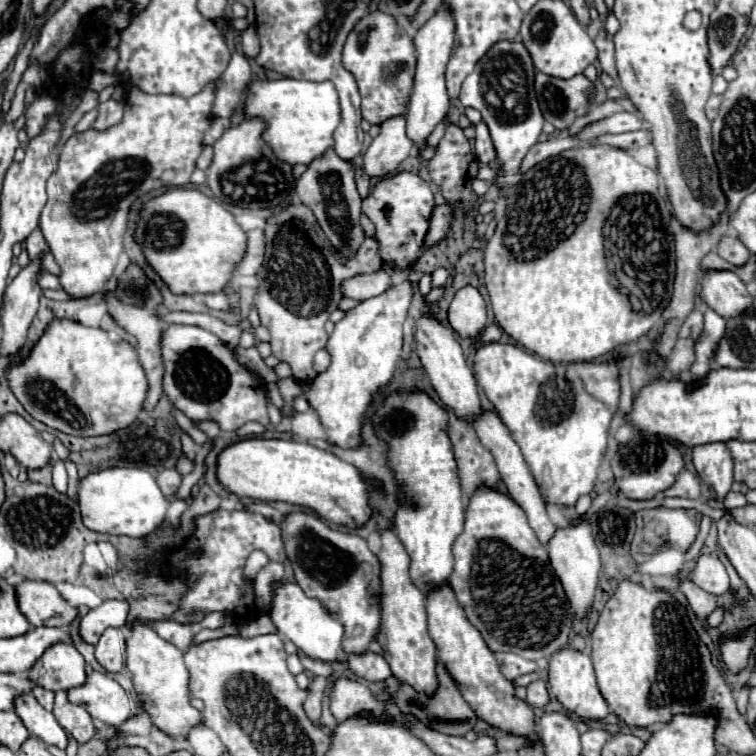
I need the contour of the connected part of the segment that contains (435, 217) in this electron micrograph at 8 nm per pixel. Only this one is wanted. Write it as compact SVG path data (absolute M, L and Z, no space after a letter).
M447 203L435 205L433 215L429 219L429 235L425 235L425 249L431 249L437 243L441 243L447 237L447 233L451 231L453 221L455 221L453 207L449 207Z

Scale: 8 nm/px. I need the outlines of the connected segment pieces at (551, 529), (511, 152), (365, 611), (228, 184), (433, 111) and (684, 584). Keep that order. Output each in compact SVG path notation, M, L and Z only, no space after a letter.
M485 411L483 417L473 423L473 427L475 427L477 437L479 437L479 441L483 443L483 447L487 447L487 449L491 451L491 455L495 457L495 463L497 463L497 469L499 469L499 473L501 473L503 485L507 487L507 491L509 491L509 495L513 497L513 501L527 513L529 525L531 525L531 529L535 531L537 539L539 539L541 543L547 543L547 541L553 537L553 533L555 533L555 525L551 523L551 519L549 519L549 515L547 515L547 511L545 511L545 505L543 505L541 495L539 495L539 487L535 485L535 479L533 479L533 475L531 475L531 471L529 471L529 467L527 467L523 455L521 455L519 445L513 441L511 433L509 433L507 427L501 423L501 419L497 417L495 411Z
M497 41L479 61L477 67L463 81L459 101L463 107L473 107L481 111L483 121L489 127L497 159L501 161L497 183L501 187L515 185L521 179L519 163L527 155L527 151L537 143L543 127L543 115L539 111L539 103L535 97L535 67L525 45L515 41Z
M303 511L287 515L281 531L297 585L305 591L305 595L317 599L329 615L345 627L345 643L341 643L345 651L349 651L349 655L365 653L381 625L381 565L367 547L367 541L355 533L335 531L317 515Z
M245 119L239 125L229 127L213 145L215 157L207 169L207 185L219 201L247 209L271 209L281 205L281 201L287 203L289 193L295 187L293 167L273 155L273 149L261 139L263 131L263 119Z
M439 11L415 33L417 71L415 71L415 87L413 87L413 95L405 119L407 119L407 135L419 153L427 149L427 137L449 111L449 97L445 89L445 65L453 49L453 37L455 37L455 23L449 11Z
M681 581L679 583L679 591L687 597L695 617L699 621L705 621L705 617L717 607L717 597L715 595L709 595L707 591L703 591L701 587L697 587L693 581Z

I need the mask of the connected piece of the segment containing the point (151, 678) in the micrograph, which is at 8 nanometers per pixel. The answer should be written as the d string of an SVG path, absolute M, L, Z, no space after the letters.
M135 623L131 627L131 637L127 639L127 669L133 673L135 693L157 729L171 737L187 737L193 727L203 723L201 711L197 711L189 703L189 671L183 663L183 653L165 639L161 639L151 625Z

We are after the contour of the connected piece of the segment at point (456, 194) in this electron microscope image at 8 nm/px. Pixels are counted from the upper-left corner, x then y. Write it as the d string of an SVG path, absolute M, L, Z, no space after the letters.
M449 123L445 137L437 145L435 157L429 161L429 175L443 191L443 197L449 205L455 205L461 201L465 207L473 207L473 203L477 199L477 195L471 191L471 181L477 177L477 163L475 161L477 159L471 153L471 147L469 147L467 137L463 135L463 129Z

